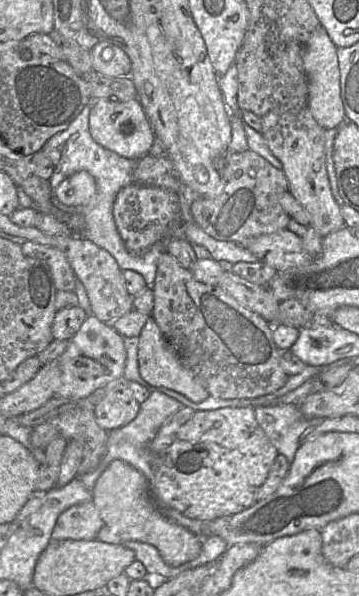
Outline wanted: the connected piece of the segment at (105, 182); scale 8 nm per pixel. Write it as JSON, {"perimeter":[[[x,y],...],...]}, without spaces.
{"perimeter":[[[90,104],[86,105],[65,130],[53,135],[41,148],[50,157],[54,164],[53,173],[49,178],[51,191],[54,195],[56,186],[62,180],[78,171],[84,170],[91,174],[96,184],[95,195],[85,206],[75,207],[74,210],[74,213],[81,216],[83,219],[82,231],[80,233],[84,234],[86,225],[90,222],[95,223],[96,234],[99,234],[101,239],[92,238],[90,241],[106,250],[116,260],[121,271],[126,269],[133,270],[143,276],[145,283],[148,286],[152,286],[156,277],[158,258],[161,253],[166,251],[168,241],[173,239],[185,239],[183,224],[193,221],[190,211],[191,194],[182,186],[173,172],[163,175],[155,180],[151,180],[148,183],[137,183],[163,187],[175,192],[178,196],[182,211],[182,225],[171,224],[169,229],[167,229],[166,238],[157,241],[142,254],[132,254],[128,252],[117,231],[112,210],[118,192],[123,187],[136,182],[133,178],[133,170],[137,160],[122,157],[117,153],[102,147],[93,140],[89,132],[90,110]]]}

